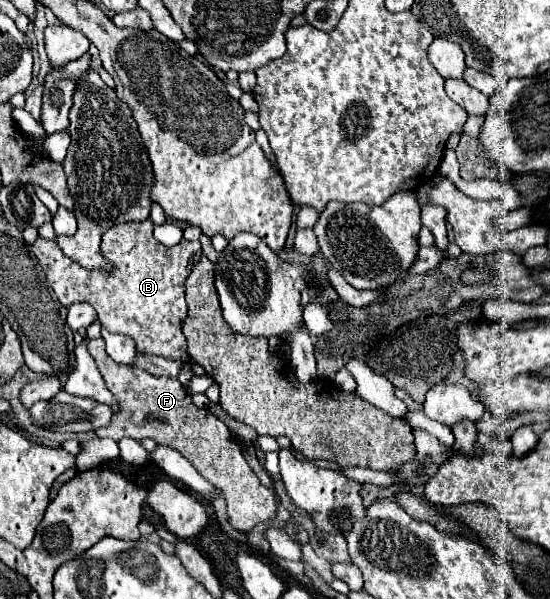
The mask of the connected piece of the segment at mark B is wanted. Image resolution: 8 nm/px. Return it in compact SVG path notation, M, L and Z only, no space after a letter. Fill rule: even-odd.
M151 220L116 224L103 234L101 240L105 248L101 254L105 254L107 262L113 264L113 272L81 268L59 250L57 242L41 236L33 246L29 246L29 250L37 256L49 286L63 306L71 306L75 302L91 304L99 314L101 326L111 332L131 336L141 354L155 354L171 360L189 358L187 340L181 332L183 320L187 318L183 282L201 256L201 244L181 240L177 246L165 248L153 238Z

